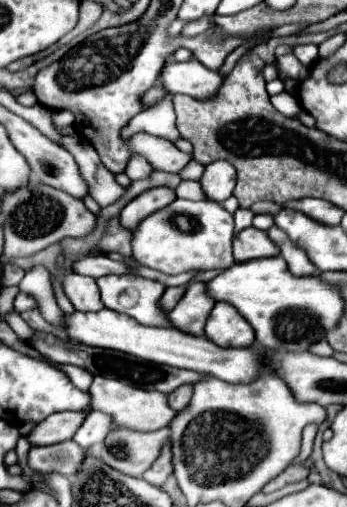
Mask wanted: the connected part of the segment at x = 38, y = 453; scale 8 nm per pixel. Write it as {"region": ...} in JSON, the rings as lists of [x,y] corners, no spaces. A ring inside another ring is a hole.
{"region":[[[74,441],[56,443],[50,447],[30,447],[28,453],[28,459],[36,471],[60,475],[76,475],[84,463],[84,457],[84,449]]]}

